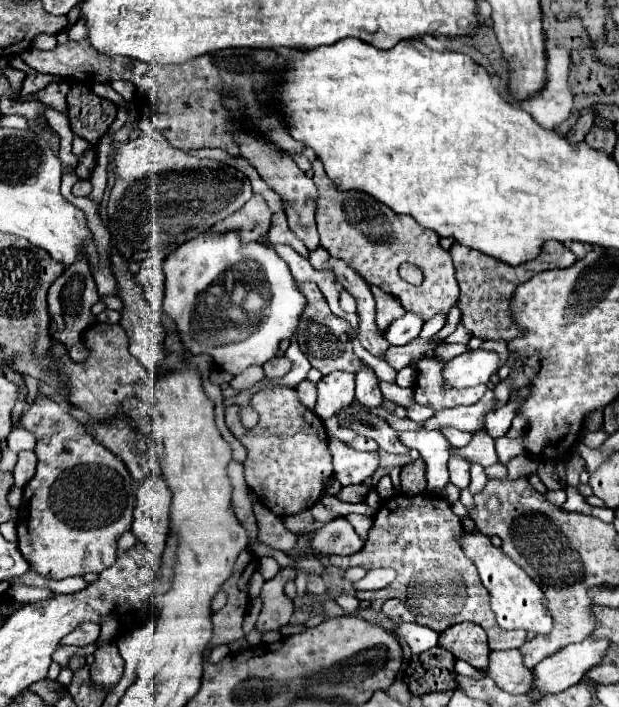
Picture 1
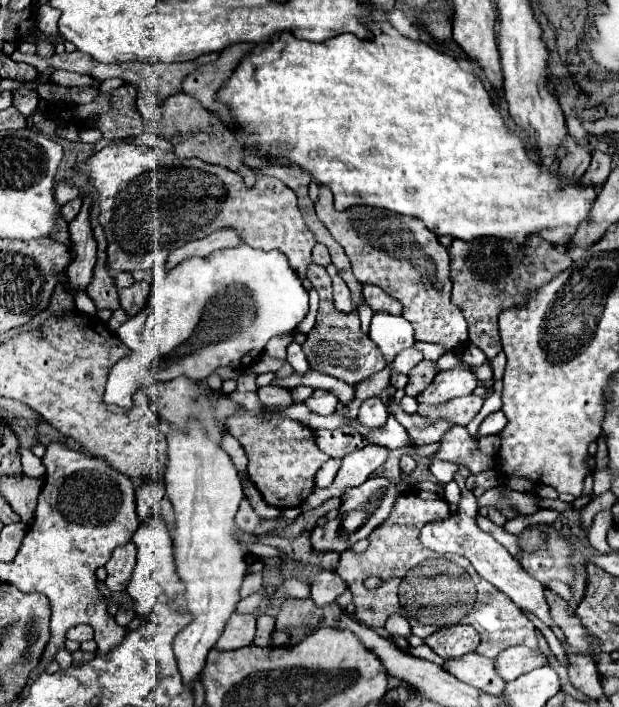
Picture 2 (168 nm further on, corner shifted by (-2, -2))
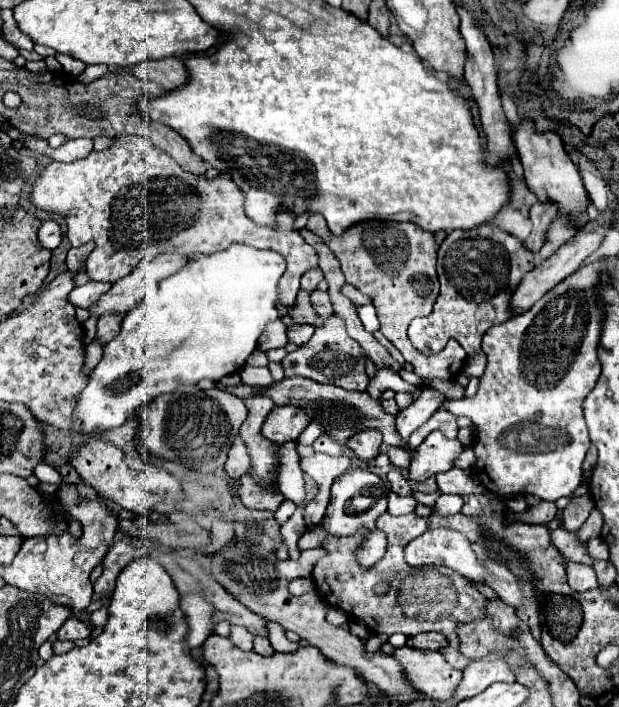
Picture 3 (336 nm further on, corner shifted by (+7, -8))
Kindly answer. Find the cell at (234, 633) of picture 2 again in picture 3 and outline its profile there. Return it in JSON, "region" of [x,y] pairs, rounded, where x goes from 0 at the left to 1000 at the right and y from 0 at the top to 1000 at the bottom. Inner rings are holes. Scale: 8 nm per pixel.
{"region":[[[375,885],[372,900],[375,911],[381,911],[388,919],[407,919],[407,897],[394,885]]]}

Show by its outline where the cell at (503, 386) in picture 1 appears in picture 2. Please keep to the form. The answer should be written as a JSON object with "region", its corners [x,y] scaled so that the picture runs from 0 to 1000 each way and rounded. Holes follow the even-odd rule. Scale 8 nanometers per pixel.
{"region":[[[729,603],[709,622],[709,636],[696,645],[716,653],[754,656],[761,670],[774,670],[796,659],[796,648],[784,645],[771,634],[771,620],[761,620],[748,603]]]}

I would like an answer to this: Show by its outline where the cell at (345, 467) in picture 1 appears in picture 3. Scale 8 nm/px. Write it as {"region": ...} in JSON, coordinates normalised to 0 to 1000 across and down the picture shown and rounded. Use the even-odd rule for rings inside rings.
{"region":[[[617,631],[614,636],[630,648],[633,659],[640,659],[640,662],[659,662],[659,656],[662,656],[662,639],[659,636],[640,634],[640,631]]]}

